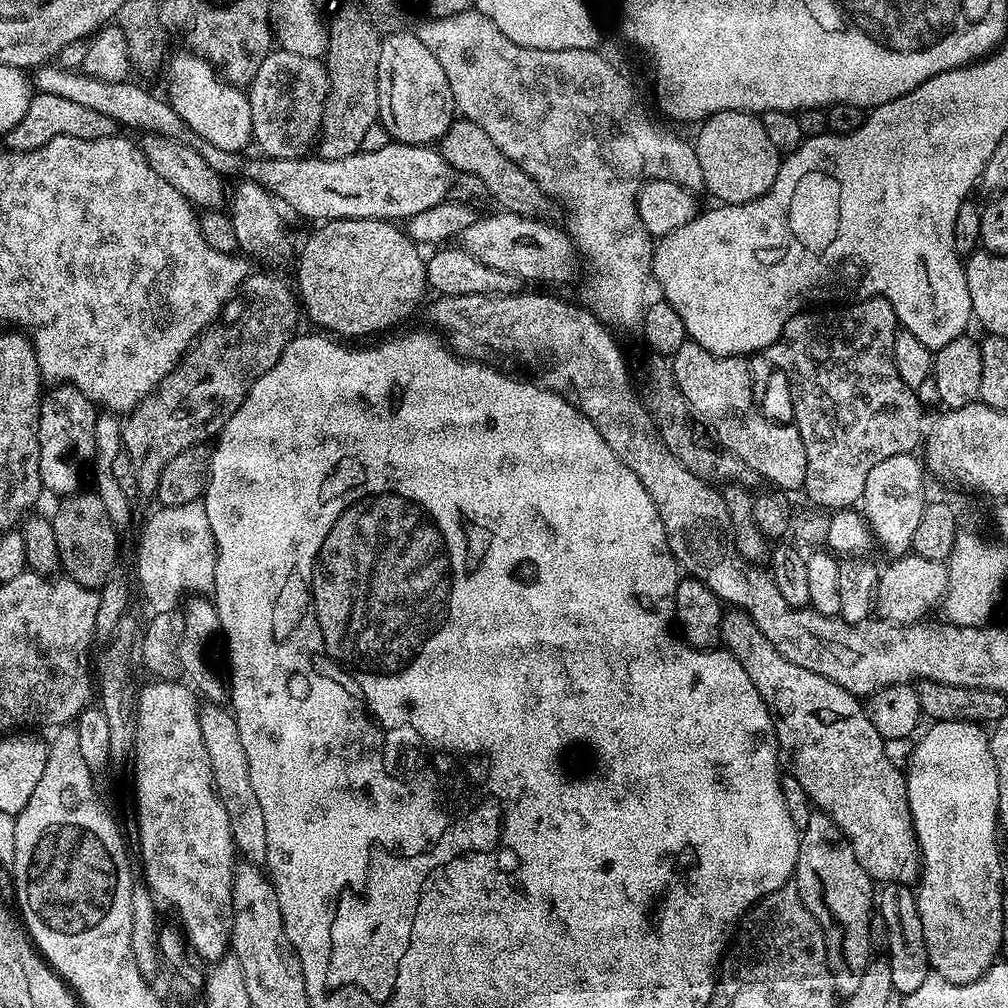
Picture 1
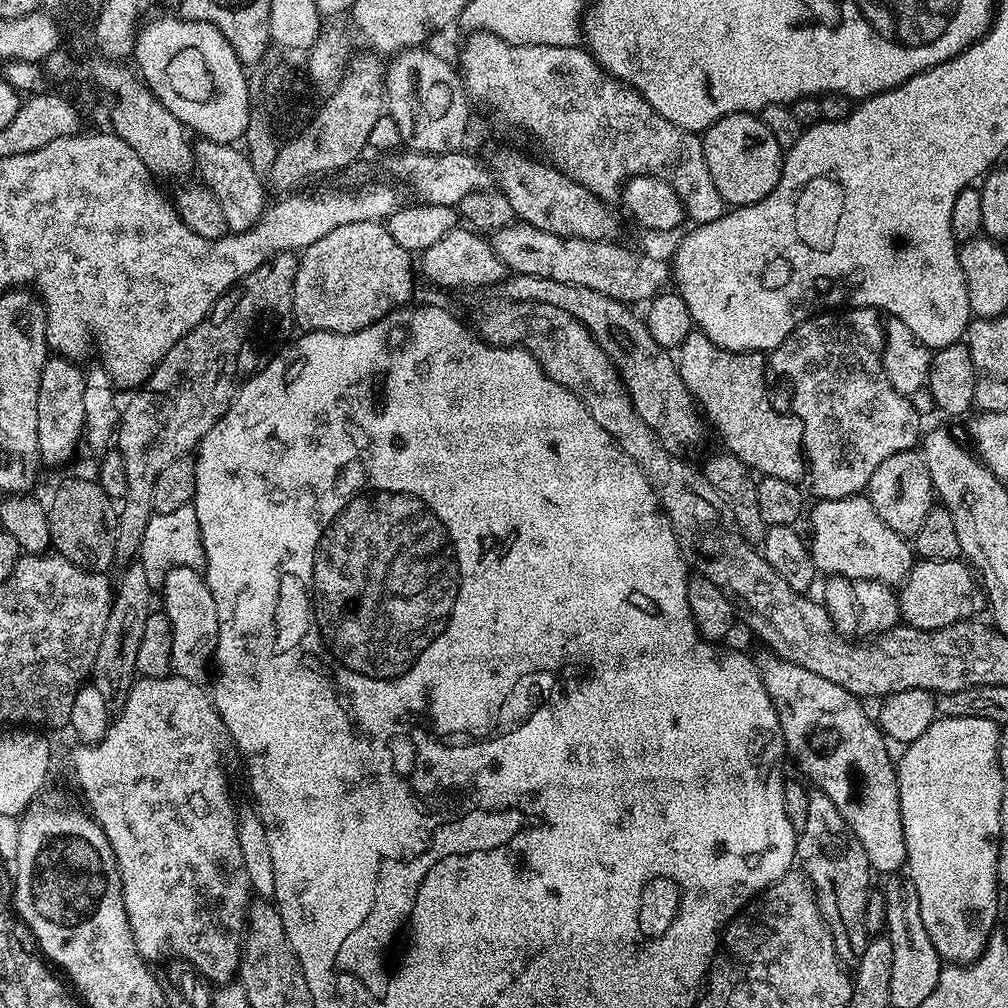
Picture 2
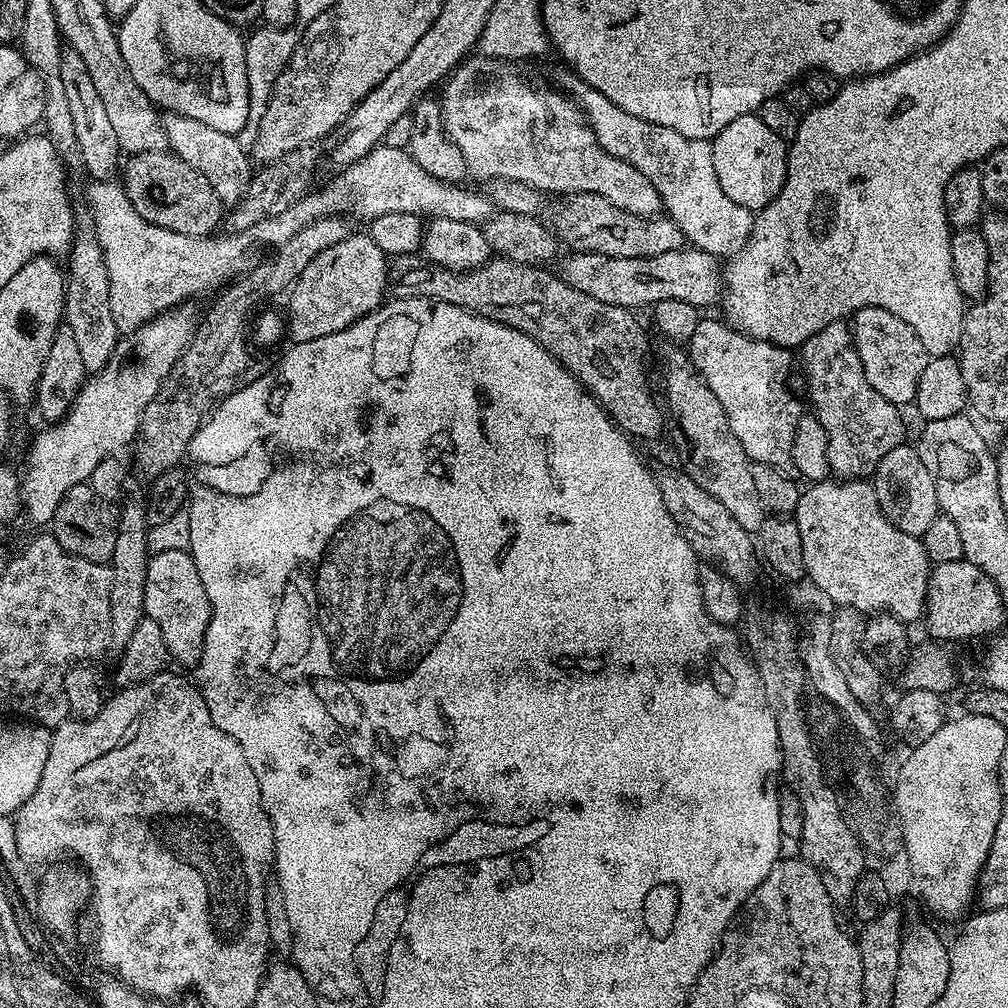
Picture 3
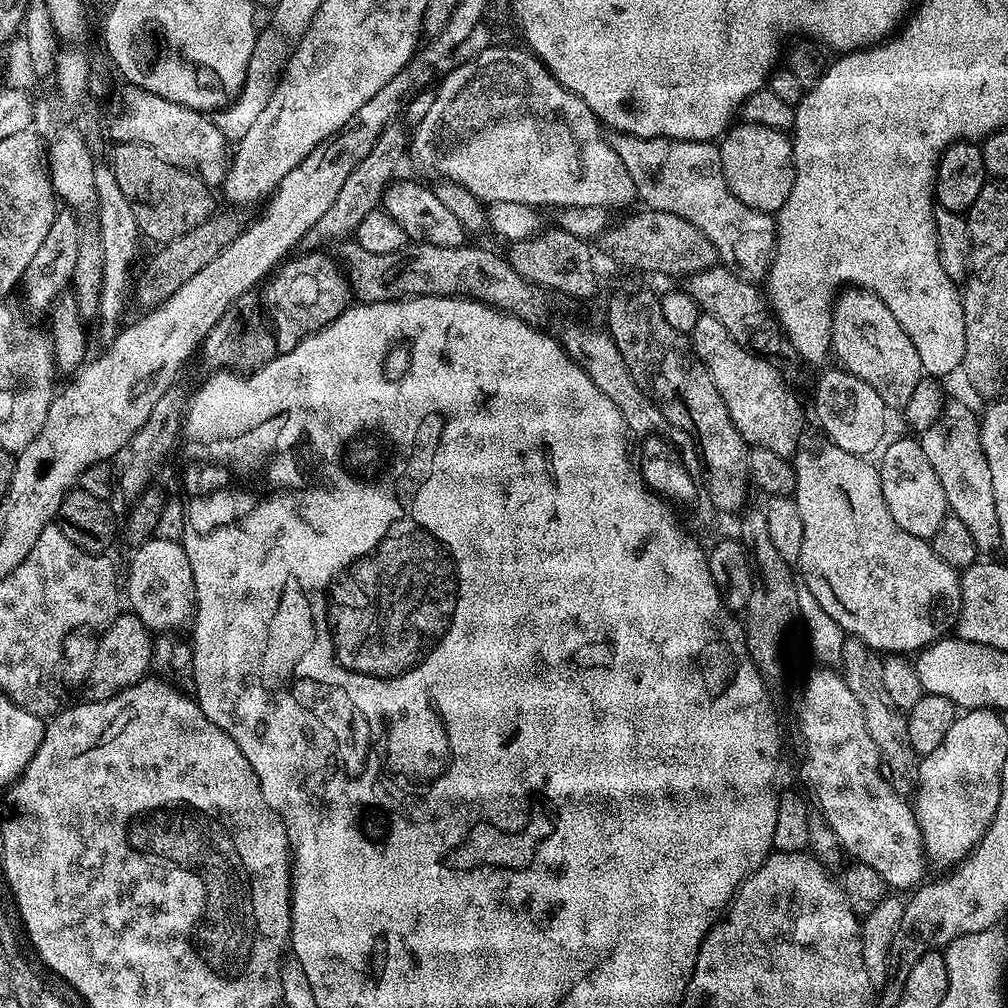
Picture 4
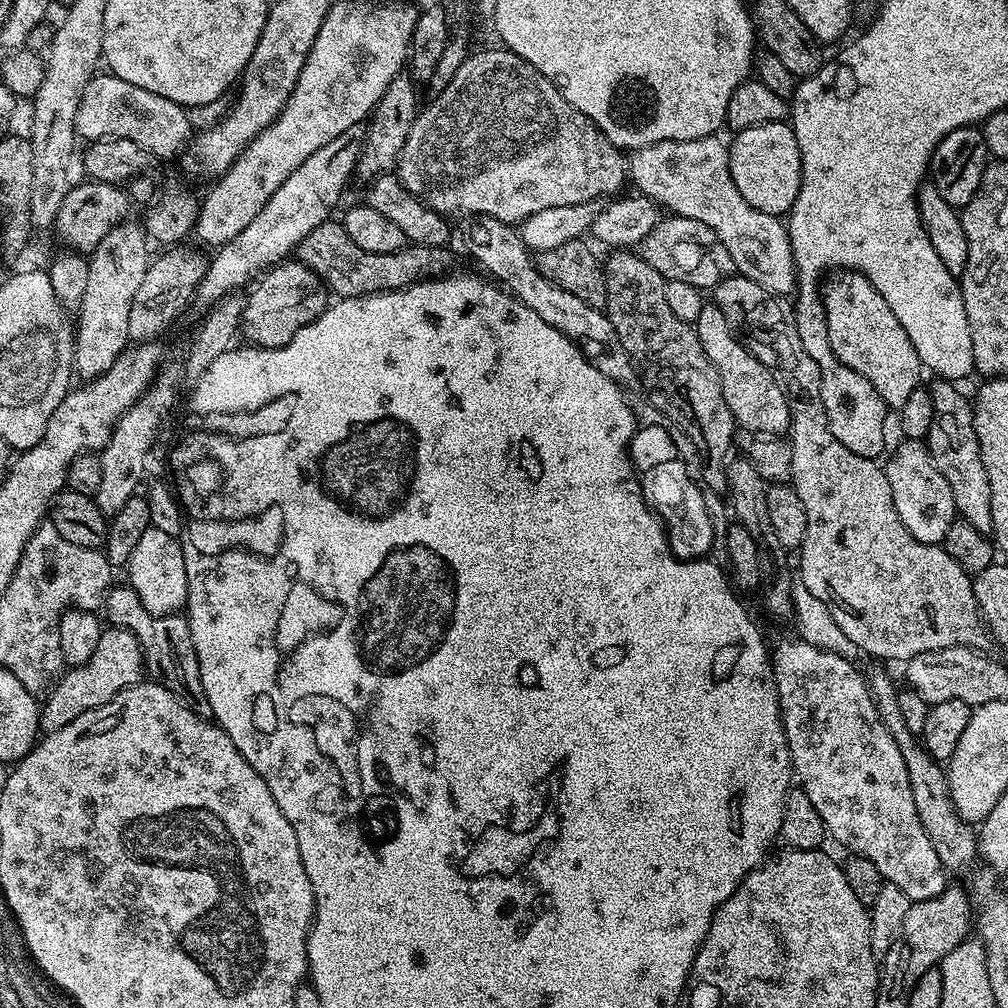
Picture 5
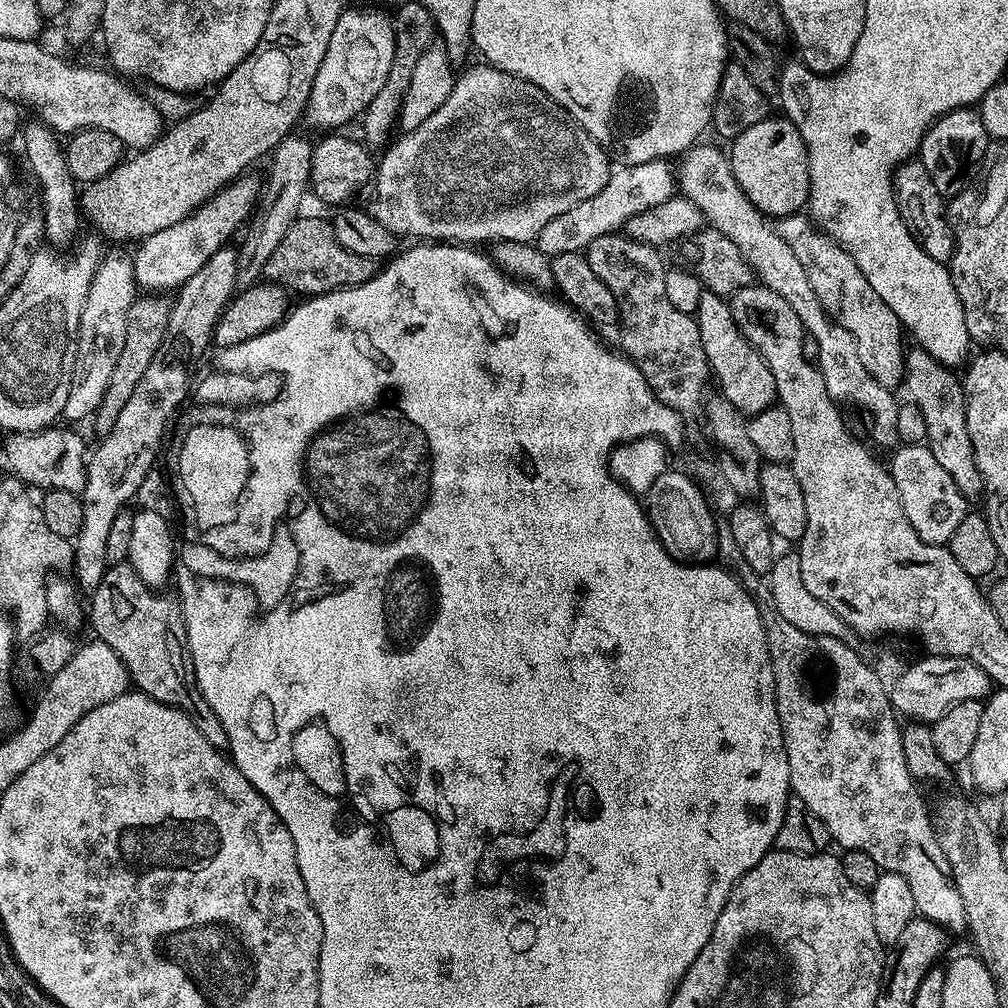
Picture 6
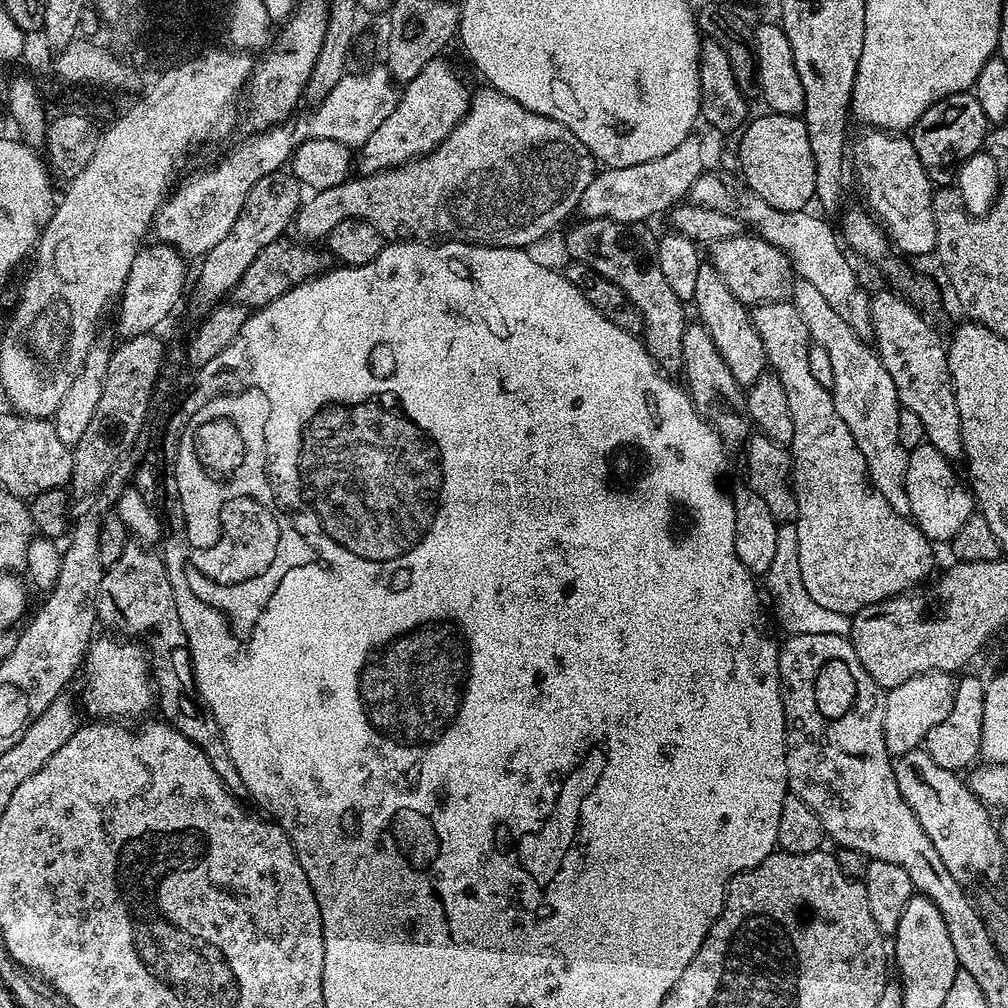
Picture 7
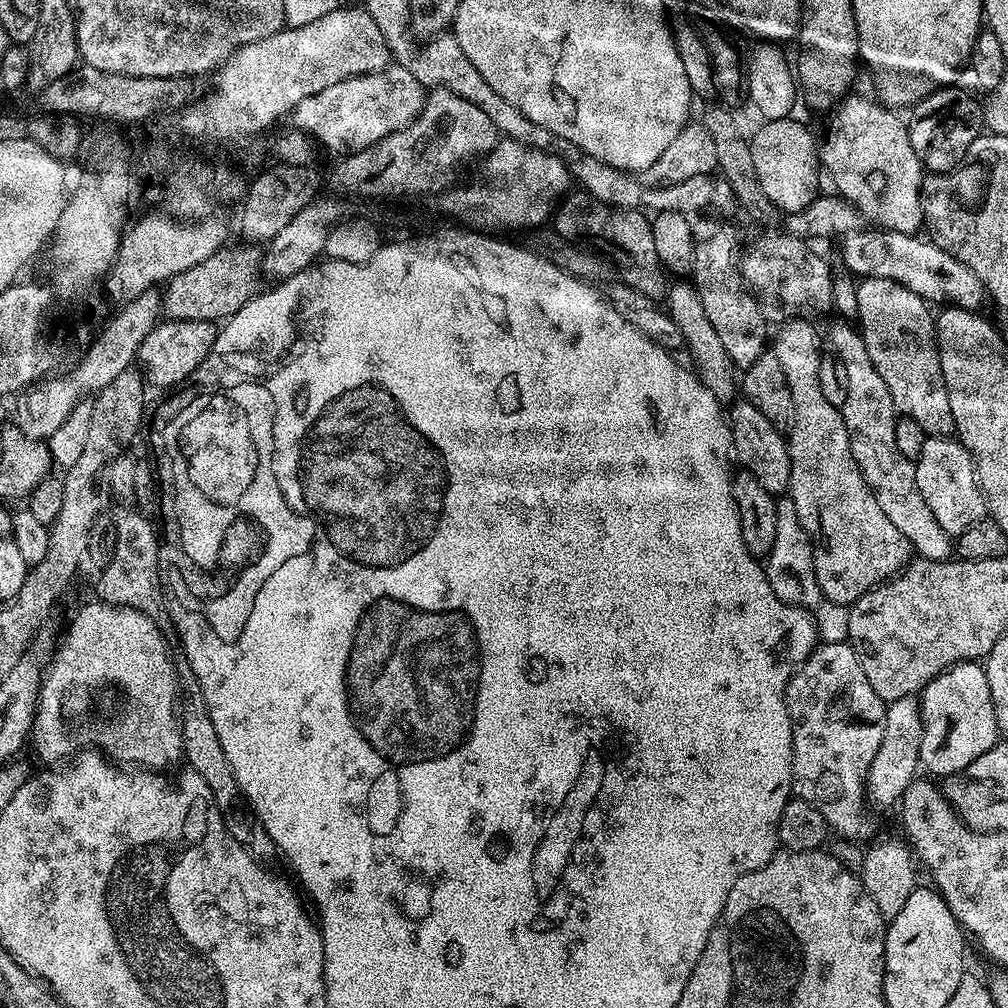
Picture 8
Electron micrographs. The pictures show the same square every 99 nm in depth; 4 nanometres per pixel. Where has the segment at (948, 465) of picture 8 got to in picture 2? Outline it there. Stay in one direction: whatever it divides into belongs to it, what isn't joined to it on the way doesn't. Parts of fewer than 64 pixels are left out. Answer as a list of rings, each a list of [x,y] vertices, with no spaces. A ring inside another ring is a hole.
[[[911,450],[886,458],[869,478],[866,495],[874,510],[878,510],[878,518],[882,518],[890,530],[905,538],[915,537],[918,526],[922,526],[926,514],[934,507],[932,479],[923,455]]]

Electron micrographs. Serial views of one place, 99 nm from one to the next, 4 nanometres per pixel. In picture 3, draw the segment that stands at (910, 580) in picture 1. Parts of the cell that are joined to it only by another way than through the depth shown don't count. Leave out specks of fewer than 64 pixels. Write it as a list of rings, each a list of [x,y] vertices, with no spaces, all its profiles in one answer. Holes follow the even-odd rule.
[[[966,559],[959,560],[958,562],[942,562],[935,565],[931,569],[928,577],[928,598],[924,601],[924,615],[922,617],[922,624],[928,627],[928,632],[933,641],[948,642],[944,640],[972,640],[975,636],[988,636],[991,632],[996,632],[1004,624],[1004,608],[1006,608],[1006,601],[998,594],[998,586],[994,586],[994,582],[990,582],[990,578],[982,570],[978,570],[978,566],[974,566]]]

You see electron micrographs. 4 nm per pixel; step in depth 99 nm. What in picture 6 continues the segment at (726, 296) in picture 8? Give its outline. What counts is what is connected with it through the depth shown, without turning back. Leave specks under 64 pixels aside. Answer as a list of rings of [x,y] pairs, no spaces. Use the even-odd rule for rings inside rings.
[[[705,291],[698,302],[698,310],[694,313],[698,334],[702,334],[702,350],[708,359],[711,375],[720,383],[719,391],[728,397],[739,412],[751,418],[762,410],[773,407],[777,403],[774,374],[770,374],[770,366],[758,354],[758,350],[738,330],[738,322],[734,322],[731,303],[725,297]]]

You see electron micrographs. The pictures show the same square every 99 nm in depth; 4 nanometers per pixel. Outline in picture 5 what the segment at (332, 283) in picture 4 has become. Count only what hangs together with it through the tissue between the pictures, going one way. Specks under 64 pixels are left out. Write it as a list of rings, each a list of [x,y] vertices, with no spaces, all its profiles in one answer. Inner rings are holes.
[[[281,262],[267,269],[255,284],[256,289],[247,293],[244,301],[239,331],[248,339],[245,341],[258,348],[286,346],[298,330],[317,320],[330,304],[330,293],[318,274],[299,262]]]

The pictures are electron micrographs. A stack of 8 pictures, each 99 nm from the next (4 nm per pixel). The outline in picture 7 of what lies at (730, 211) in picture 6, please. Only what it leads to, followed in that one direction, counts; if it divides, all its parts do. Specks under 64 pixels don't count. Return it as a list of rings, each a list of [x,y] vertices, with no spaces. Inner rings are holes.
[[[797,279],[792,286],[790,302],[798,314],[802,314],[802,322],[806,322],[813,345],[821,348],[828,359],[828,368],[832,371],[830,391],[838,418],[842,418],[850,434],[854,434],[854,442],[858,442],[858,450],[862,450],[862,458],[866,458],[872,485],[899,516],[908,516],[910,502],[906,494],[906,466],[909,449],[904,448],[898,439],[898,414],[902,405],[898,390],[894,390],[894,378],[886,374],[886,366],[882,366],[875,351],[869,345],[867,348],[861,336],[846,326],[846,321],[832,309],[830,302],[826,302],[815,286],[810,286],[810,282]]]

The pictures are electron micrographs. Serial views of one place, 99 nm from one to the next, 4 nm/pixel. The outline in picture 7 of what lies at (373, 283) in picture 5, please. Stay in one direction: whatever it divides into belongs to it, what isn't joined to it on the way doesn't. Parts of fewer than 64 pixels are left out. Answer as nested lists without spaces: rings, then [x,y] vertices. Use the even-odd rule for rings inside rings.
[[[281,238],[270,242],[270,246],[263,248],[258,254],[258,258],[254,258],[254,262],[250,262],[246,274],[242,274],[242,278],[238,278],[238,286],[234,286],[230,293],[231,299],[237,304],[244,305],[248,310],[265,308],[267,304],[274,302],[274,298],[286,294],[291,288],[302,282],[313,280],[329,267],[330,256],[327,251],[319,252],[316,249],[319,247],[308,242],[295,243],[291,244],[288,238]]]

